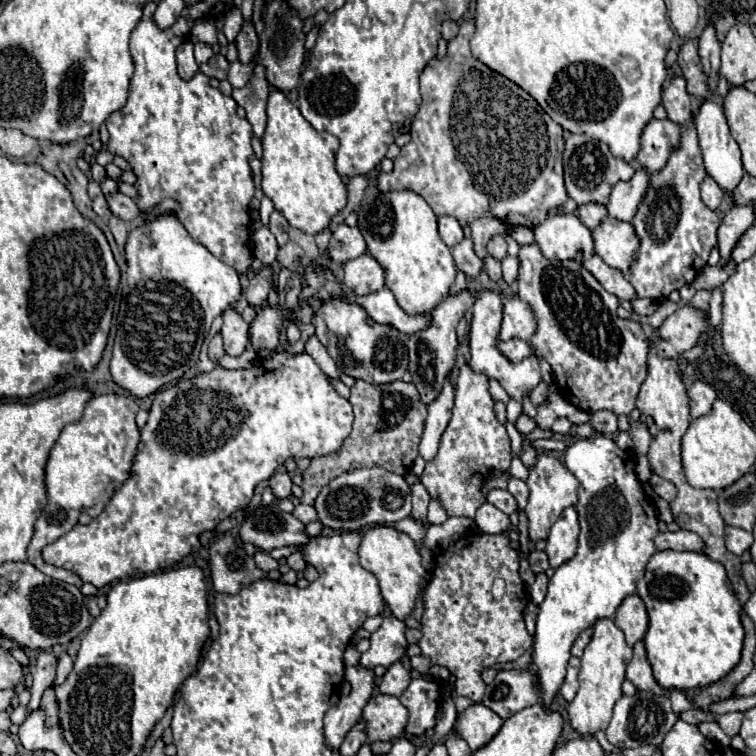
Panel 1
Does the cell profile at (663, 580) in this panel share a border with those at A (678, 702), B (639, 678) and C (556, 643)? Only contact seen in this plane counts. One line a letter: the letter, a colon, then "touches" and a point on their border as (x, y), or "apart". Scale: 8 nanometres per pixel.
A: touches (677, 689)
B: touches (651, 667)
C: touches (643, 571)

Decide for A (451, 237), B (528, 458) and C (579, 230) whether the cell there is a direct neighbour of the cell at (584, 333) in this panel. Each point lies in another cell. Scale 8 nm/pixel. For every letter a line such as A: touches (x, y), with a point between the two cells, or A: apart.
A: apart
B: apart
C: touches (554, 260)

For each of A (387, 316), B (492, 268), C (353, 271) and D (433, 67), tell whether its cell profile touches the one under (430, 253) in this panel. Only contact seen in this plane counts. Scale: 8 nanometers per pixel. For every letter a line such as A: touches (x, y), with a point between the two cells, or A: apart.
A: touches (401, 306)
B: apart
C: touches (381, 265)
D: touches (415, 193)

